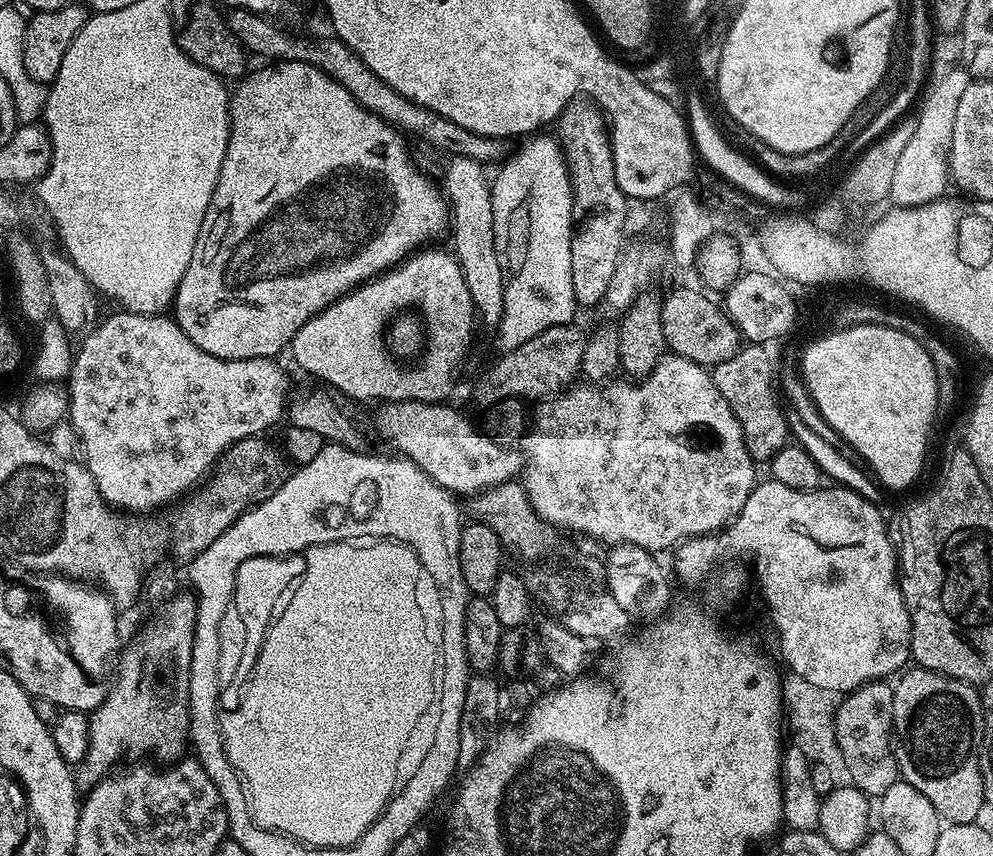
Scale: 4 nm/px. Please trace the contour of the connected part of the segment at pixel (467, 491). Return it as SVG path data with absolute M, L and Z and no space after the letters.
M417 400L381 403L376 412L376 432L390 447L397 448L406 459L413 460L416 463L413 465L441 490L457 497L471 498L477 492L517 479L522 472L521 453L515 447L493 440L477 425L476 429L450 405L448 402L426 404Z

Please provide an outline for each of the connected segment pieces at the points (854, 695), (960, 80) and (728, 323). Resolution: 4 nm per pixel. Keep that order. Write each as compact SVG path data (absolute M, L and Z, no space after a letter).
M874 680L871 684L863 684L860 688L855 688L852 692L847 693L836 705L835 726L837 744L841 747L842 756L845 758L847 768L851 771L854 787L869 798L879 798L882 794L886 794L886 790L890 790L890 786L894 786L894 782L900 779L900 771L896 765L896 755L892 753L892 689L893 685L891 683L888 684L884 680Z
M957 66L944 79L931 82L930 90L923 93L919 101L920 112L915 113L917 126L914 136L903 149L895 167L894 182L890 185L891 203L898 208L915 208L917 204L929 204L941 199L950 188L948 175L948 147L954 134L954 117L958 111L958 101L970 82L967 68Z
M676 288L667 297L661 299L660 309L662 310L662 334L664 343L669 353L690 358L694 362L705 366L715 366L726 362L726 358L734 358L734 354L742 347L742 337L740 331L734 326L734 322L729 318L719 303L716 304L708 296L703 296L696 288Z

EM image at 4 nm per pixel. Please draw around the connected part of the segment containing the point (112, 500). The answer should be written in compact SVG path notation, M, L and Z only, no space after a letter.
M116 310L113 316L108 316L84 341L75 349L71 357L71 372L66 377L66 391L68 394L67 423L72 423L76 436L80 439L80 448L84 451L82 463L88 473L94 478L102 498L109 506L116 510L123 510L128 514L144 514L155 508L163 509L171 506L181 498L189 495L215 469L220 457L234 442L242 438L260 436L267 428L275 426L286 416L286 405L290 395L288 376L276 365L272 358L246 358L245 360L223 360L214 358L214 354L206 354L186 338L186 334L176 325L175 319L164 317L164 314L148 315L143 312L129 312Z

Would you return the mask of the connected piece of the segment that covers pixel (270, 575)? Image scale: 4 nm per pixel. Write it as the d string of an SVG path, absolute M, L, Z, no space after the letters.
M293 554L290 556L255 556L246 558L246 562L242 562L242 565L244 566L244 578L238 583L238 604L240 600L240 620L245 624L245 628L244 653L240 656L240 668L241 673L247 674L254 666L256 655L260 652L260 643L263 642L264 635L268 632L269 624L277 615L286 593L299 581L300 575L306 570L306 562L303 555Z

